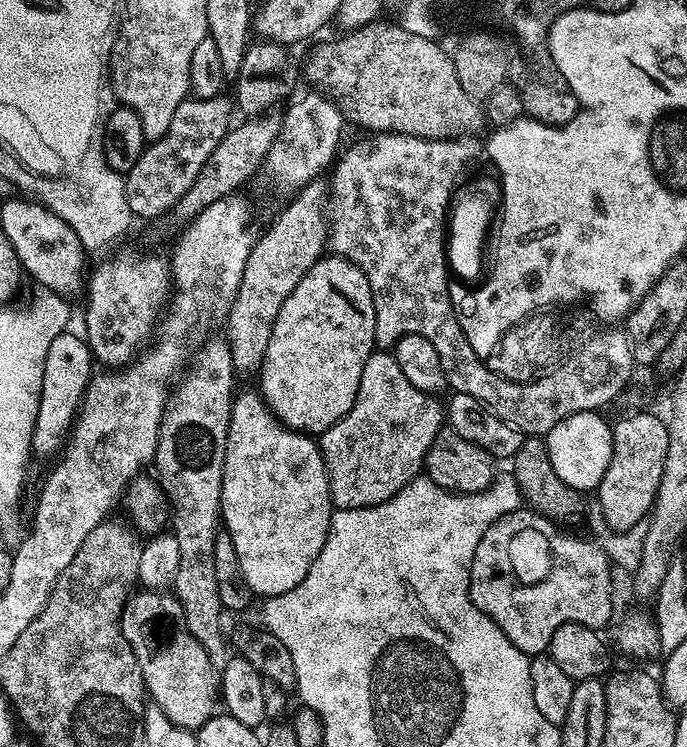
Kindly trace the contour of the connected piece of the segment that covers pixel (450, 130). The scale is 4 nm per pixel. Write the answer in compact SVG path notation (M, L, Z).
M377 18L371 20L366 26L355 28L349 31L347 34L342 34L334 42L320 42L316 46L312 47L310 52L306 56L304 62L304 72L302 68L302 76L320 91L323 95L327 96L330 100L337 102L337 108L340 113L349 123L356 123L368 130L374 130L373 133L383 134L385 132L400 132L408 136L422 137L424 140L449 140L449 139L463 139L474 135L486 122L484 117L484 110L481 103L471 97L464 91L463 87L458 80L458 74L456 74L456 68L453 57L438 44L436 44L430 36L422 36L418 34L412 34L400 27L398 23L388 18Z

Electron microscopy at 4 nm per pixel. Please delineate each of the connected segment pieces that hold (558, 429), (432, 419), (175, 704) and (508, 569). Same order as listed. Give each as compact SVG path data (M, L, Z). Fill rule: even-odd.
M599 411L570 414L570 418L562 418L558 426L551 428L546 437L554 474L558 474L566 486L585 494L591 493L591 488L592 491L599 489L612 457L612 424L604 421L600 415Z
M373 351L366 366L362 366L362 382L358 382L354 406L318 436L333 505L369 508L398 494L421 475L426 454L445 424L441 401L413 386L391 351Z
M164 590L137 591L124 608L124 620L136 620L126 635L138 658L151 703L160 708L170 722L197 730L217 715L222 697L218 669L210 662L202 642L187 630L181 630L183 618L180 601ZM178 630L180 632L176 632Z
M517 510L498 518L482 534L478 550L470 569L468 593L478 606L499 626L502 634L518 646L529 658L547 653L554 630L563 624L585 624L597 630L604 630L612 616L612 568L608 565L609 553L599 543L579 540L567 536L553 521L547 520L539 512Z

